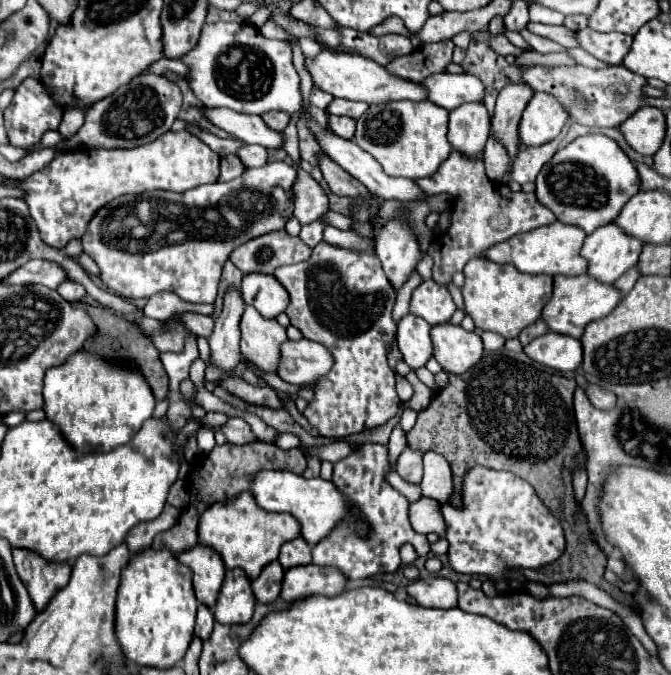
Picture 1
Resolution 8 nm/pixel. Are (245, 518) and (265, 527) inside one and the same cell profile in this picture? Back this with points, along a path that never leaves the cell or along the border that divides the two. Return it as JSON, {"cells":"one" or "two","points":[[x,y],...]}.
{"cells":"one","points":[[257,515]]}

